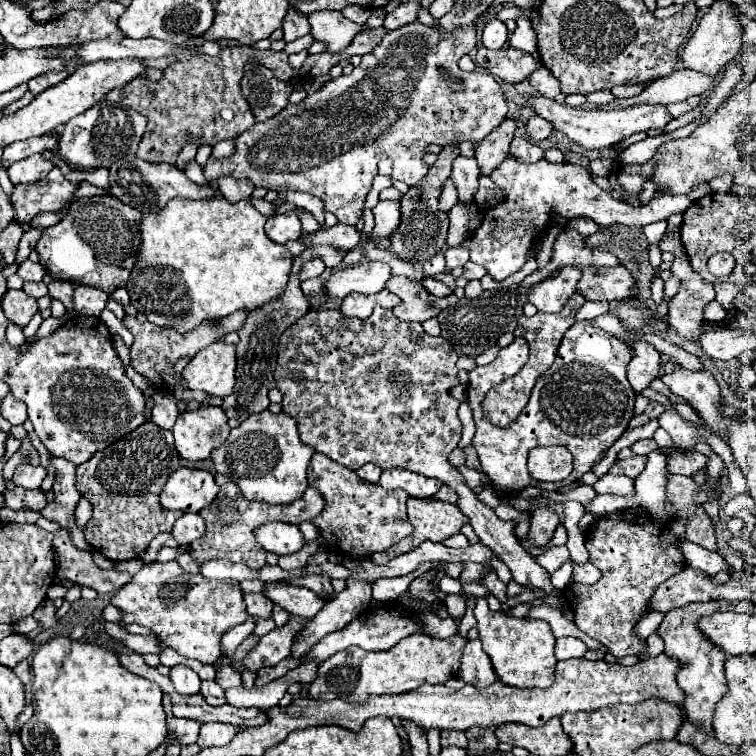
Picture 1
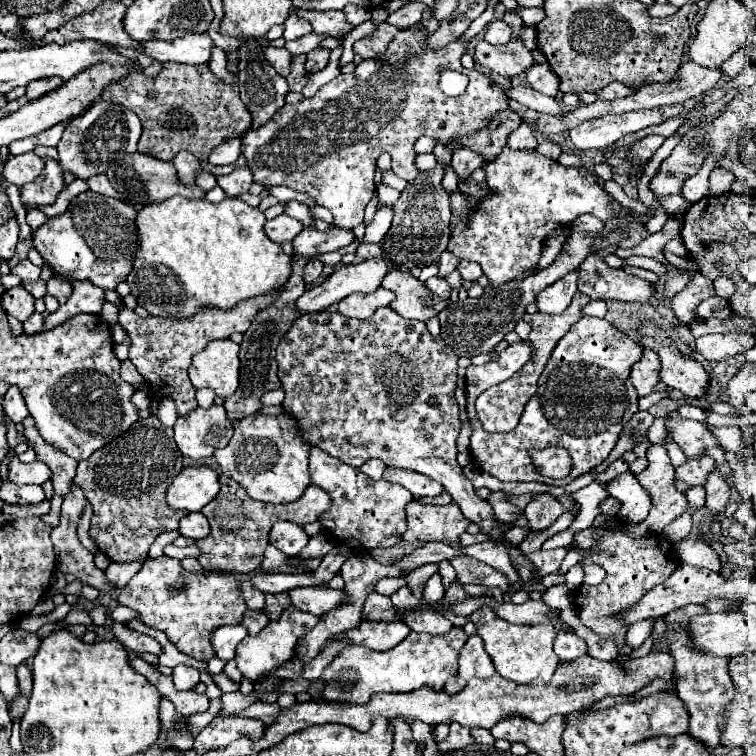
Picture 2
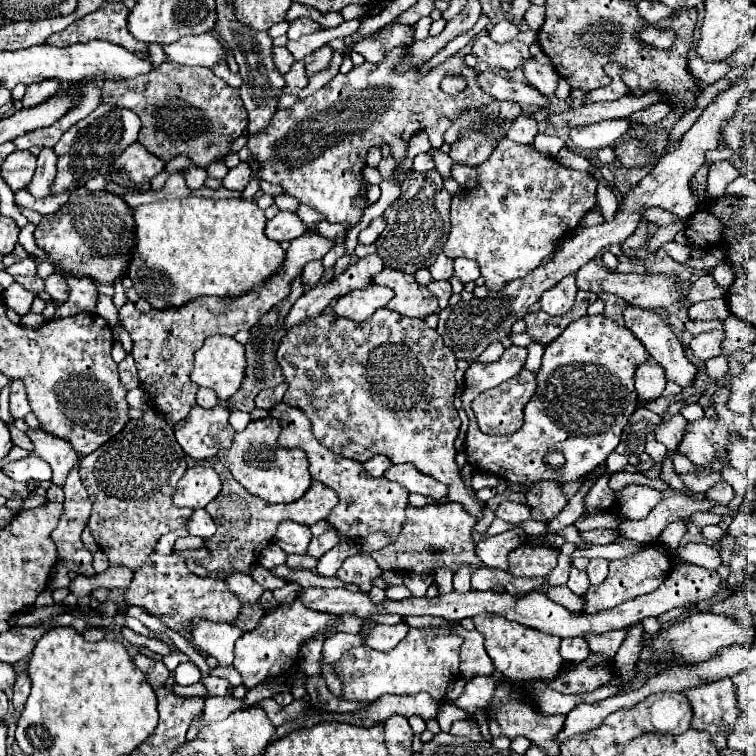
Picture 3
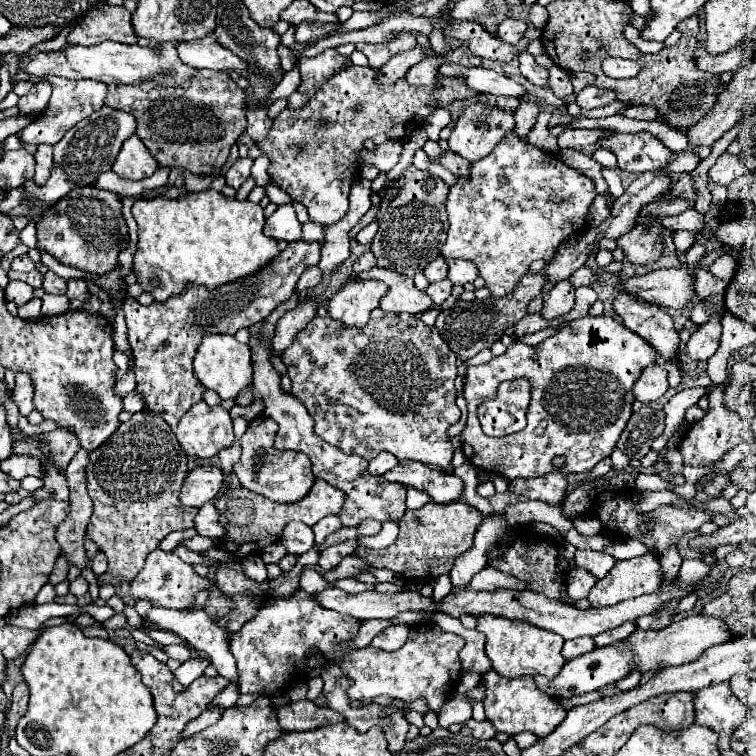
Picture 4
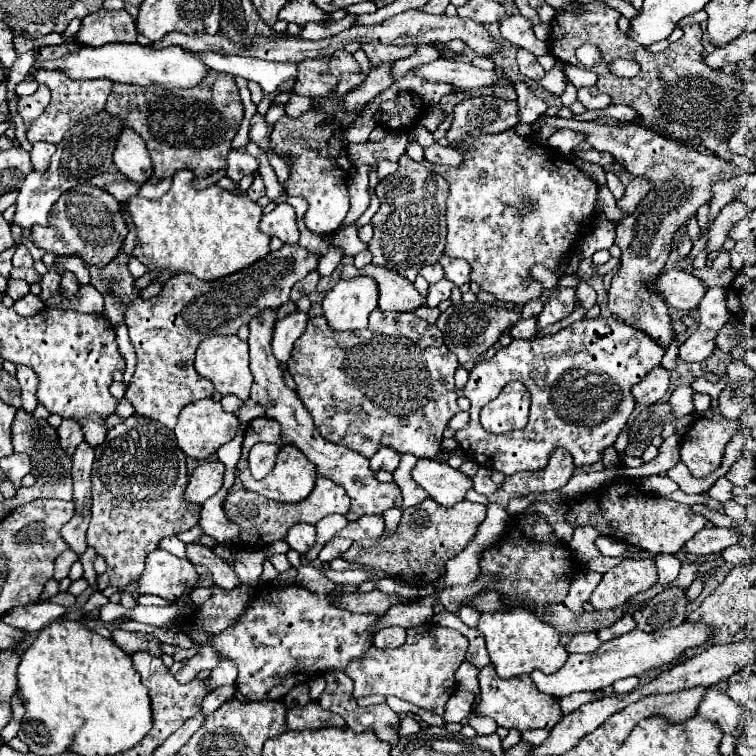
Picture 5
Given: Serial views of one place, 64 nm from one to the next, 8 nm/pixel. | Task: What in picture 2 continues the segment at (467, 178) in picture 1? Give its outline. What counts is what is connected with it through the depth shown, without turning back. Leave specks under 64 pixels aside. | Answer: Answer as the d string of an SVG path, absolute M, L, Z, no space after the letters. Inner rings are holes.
M460 148L452 156L452 168L458 174L458 180L462 180L462 182L482 164L484 164L484 158L480 158L480 154L472 152L470 148Z

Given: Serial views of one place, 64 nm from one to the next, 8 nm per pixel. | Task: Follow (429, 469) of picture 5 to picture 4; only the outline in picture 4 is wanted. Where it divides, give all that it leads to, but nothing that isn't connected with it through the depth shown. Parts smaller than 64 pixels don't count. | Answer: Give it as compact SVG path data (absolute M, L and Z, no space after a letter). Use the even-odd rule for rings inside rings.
M410 462L408 466L398 464L396 468L388 470L384 476L388 482L398 482L404 486L412 486L420 492L426 492L432 496L434 502L438 504L448 504L460 498L462 494L462 480L452 476L440 476L434 468L422 468L422 464Z

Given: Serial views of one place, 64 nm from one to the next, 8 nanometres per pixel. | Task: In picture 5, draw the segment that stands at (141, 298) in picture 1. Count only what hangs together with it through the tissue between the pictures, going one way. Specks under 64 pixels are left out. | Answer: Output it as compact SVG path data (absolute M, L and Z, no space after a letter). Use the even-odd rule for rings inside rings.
M176 172L172 188L158 200L148 200L140 196L132 196L128 200L128 212L138 228L138 244L134 248L134 256L148 266L148 270L164 272L170 270L170 274L194 274L200 280L218 280L224 276L230 276L234 272L240 272L242 268L262 260L270 252L270 238L260 232L260 218L262 218L262 206L248 200L248 196L238 196L234 192L222 190L216 184L194 190L192 188L192 172Z

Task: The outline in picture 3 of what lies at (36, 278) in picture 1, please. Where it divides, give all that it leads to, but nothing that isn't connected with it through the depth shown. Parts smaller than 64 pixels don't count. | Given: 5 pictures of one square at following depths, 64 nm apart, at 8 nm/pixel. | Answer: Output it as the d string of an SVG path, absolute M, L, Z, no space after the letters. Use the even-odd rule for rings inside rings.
M24 258L6 268L6 272L12 276L36 276L36 262L32 258Z

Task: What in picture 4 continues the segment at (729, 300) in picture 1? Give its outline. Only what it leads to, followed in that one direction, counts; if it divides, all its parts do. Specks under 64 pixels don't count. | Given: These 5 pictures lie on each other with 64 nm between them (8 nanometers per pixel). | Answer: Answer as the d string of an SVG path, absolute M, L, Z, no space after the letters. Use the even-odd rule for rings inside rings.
M724 254L710 265L709 270L716 278L730 282L730 278L734 276L734 270L736 270L736 262L734 262L732 256Z

